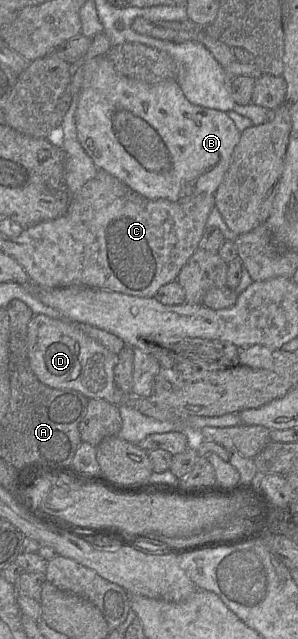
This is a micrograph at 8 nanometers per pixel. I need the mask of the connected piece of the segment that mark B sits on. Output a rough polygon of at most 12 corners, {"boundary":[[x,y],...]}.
{"boundary":[[85,61],[77,137],[148,199],[216,193],[226,112]]}

